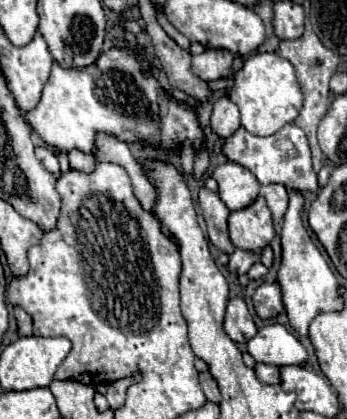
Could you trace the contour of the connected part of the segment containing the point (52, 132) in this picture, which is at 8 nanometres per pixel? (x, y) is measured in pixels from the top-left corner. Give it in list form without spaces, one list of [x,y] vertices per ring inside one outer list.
[[[130,48],[108,50],[90,68],[62,68],[54,64],[42,98],[36,108],[26,112],[26,120],[48,146],[66,152],[72,148],[92,152],[98,132],[130,142],[154,140],[154,144],[166,148],[180,148],[186,142],[194,148],[206,146],[198,114],[168,100],[160,82],[150,72],[146,74],[146,70],[148,66]]]

